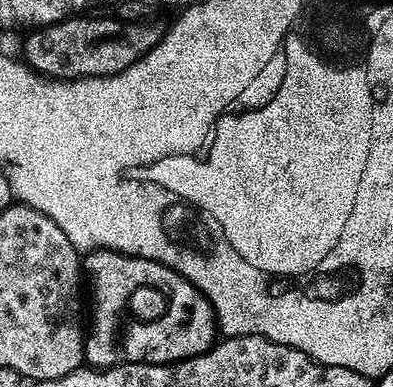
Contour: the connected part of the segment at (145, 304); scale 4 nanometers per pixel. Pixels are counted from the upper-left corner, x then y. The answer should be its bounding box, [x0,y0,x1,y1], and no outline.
[82,251,218,367]

